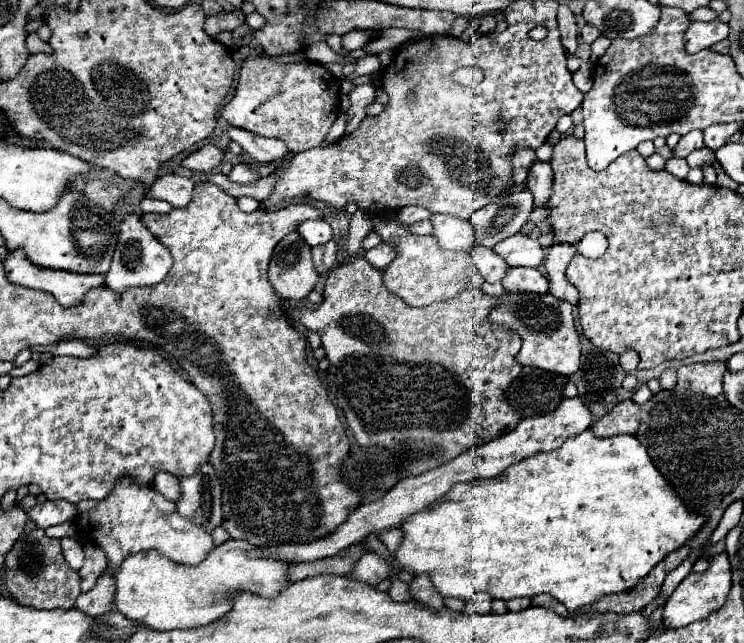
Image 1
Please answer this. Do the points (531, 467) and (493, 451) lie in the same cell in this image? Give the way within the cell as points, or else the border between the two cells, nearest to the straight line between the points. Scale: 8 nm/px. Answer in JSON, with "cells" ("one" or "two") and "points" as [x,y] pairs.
{"cells":"two","points":[[469,483],[477,479],[493,478],[507,473],[509,465],[517,463],[521,459],[526,459],[536,452],[549,452],[559,449],[563,443]]}

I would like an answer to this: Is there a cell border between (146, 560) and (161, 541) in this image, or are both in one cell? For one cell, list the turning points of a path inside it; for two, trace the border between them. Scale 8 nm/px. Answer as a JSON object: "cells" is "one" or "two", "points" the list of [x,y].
{"cells":"two","points":[[112,572],[129,555],[140,553],[141,551],[150,551],[151,549],[166,555],[171,561],[188,566],[197,566],[216,550],[216,547]]}

